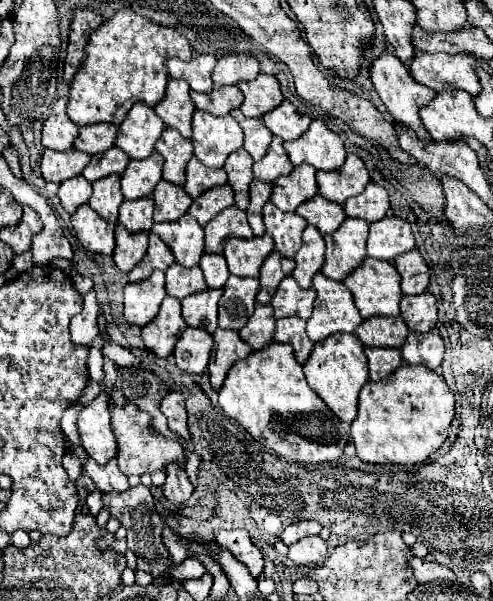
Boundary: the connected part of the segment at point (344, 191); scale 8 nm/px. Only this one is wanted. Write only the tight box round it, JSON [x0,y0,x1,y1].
[317,154,369,204]

